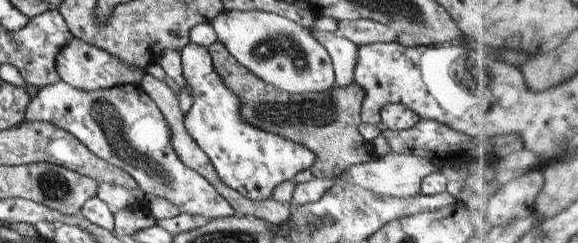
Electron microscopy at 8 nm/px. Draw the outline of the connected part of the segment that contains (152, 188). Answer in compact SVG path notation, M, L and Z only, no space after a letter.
M64 81L46 85L39 89L28 105L25 120L28 123L52 123L62 130L74 135L87 149L97 157L123 169L136 181L140 194L155 195L172 201L182 215L204 216L208 219L224 219L237 215L226 199L223 199L208 181L198 175L194 169L186 167L170 145L170 131L164 115L158 105L141 89L140 85L118 85L109 89L76 89Z

